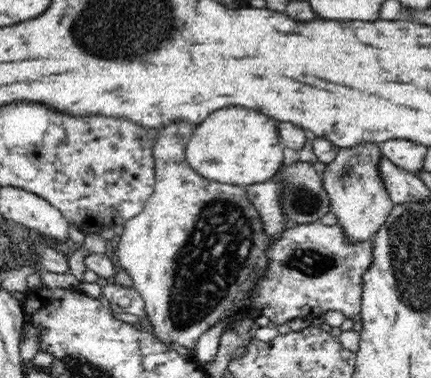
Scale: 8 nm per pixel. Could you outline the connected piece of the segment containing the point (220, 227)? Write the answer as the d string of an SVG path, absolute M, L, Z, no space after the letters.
M173 120L173 122L169 122L169 124L165 124L165 126L159 128L157 138L153 140L154 146L152 149L155 171L153 192L149 200L145 203L143 210L124 224L124 232L119 238L116 253L119 264L129 273L129 276L134 282L133 287L139 291L141 298L144 300L148 319L151 320L151 324L153 324L152 332L156 334L159 340L171 344L181 344L190 351L195 350L199 337L204 332L207 332L215 323L218 323L229 315L236 304L239 303L252 288L250 284L251 280L254 278L259 264L261 264L269 238L265 232L260 212L249 200L248 192L243 186L207 180L190 167L190 164L186 160L186 144L189 142L189 138L191 138L195 127L195 124L191 124L186 120Z

